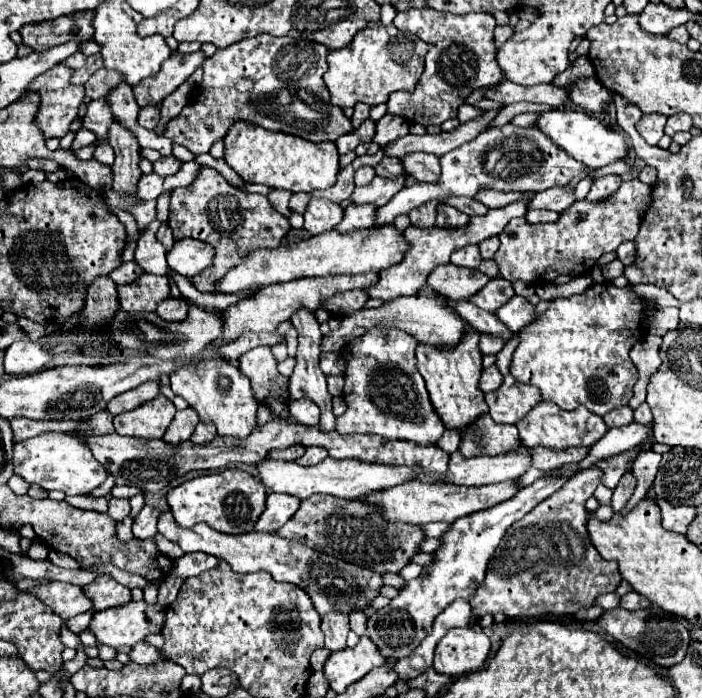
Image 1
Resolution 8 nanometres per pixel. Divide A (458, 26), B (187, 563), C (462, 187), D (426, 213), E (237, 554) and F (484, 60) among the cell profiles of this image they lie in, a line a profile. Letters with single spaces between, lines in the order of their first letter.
A F
B
C
D
E

